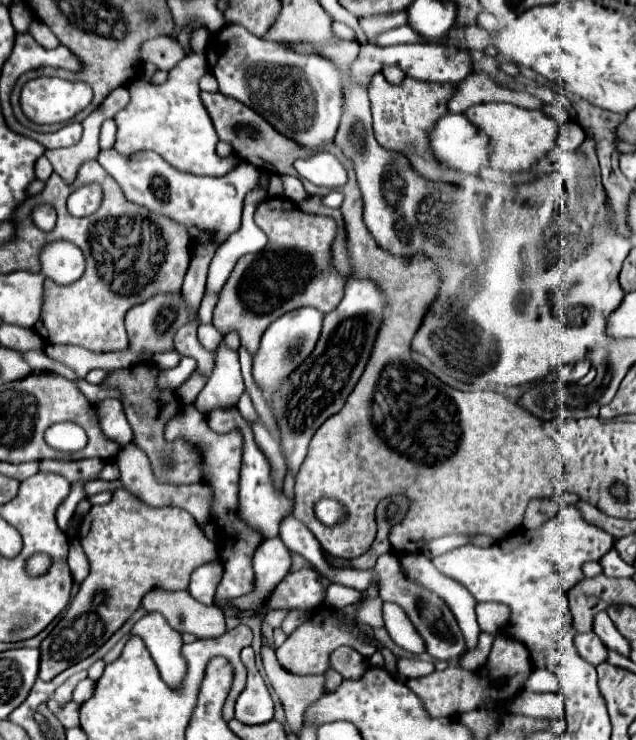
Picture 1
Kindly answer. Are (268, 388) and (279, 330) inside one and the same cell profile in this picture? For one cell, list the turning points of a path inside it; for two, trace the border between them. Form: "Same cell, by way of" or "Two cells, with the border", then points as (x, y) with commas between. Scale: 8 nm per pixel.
Same cell, by way of (274, 359)

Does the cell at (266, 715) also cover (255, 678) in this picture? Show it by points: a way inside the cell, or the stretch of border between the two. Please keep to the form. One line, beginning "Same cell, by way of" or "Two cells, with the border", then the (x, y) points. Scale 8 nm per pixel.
Same cell, by way of (262, 697)

